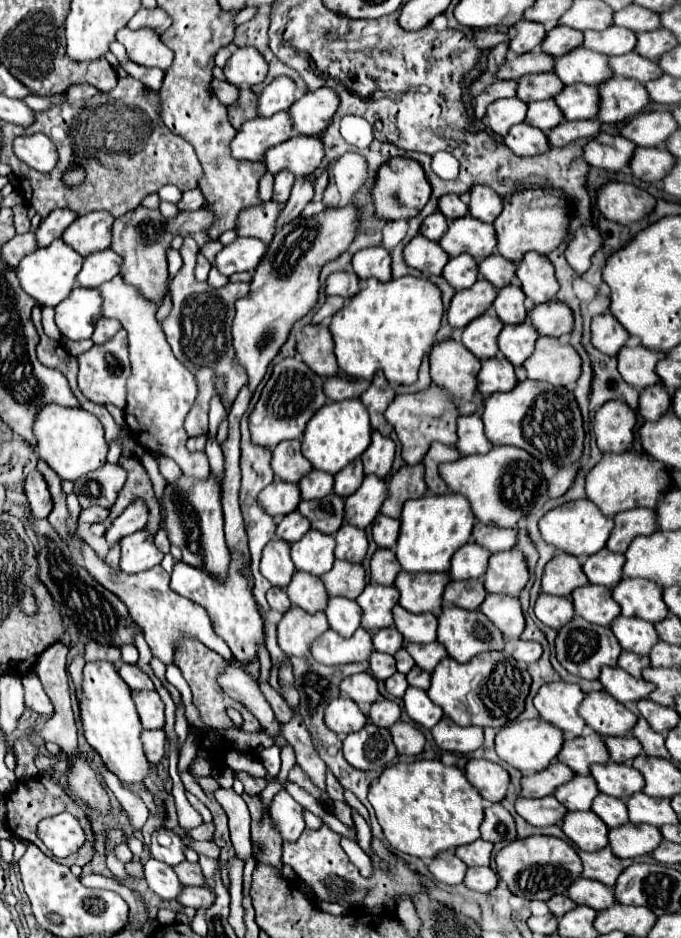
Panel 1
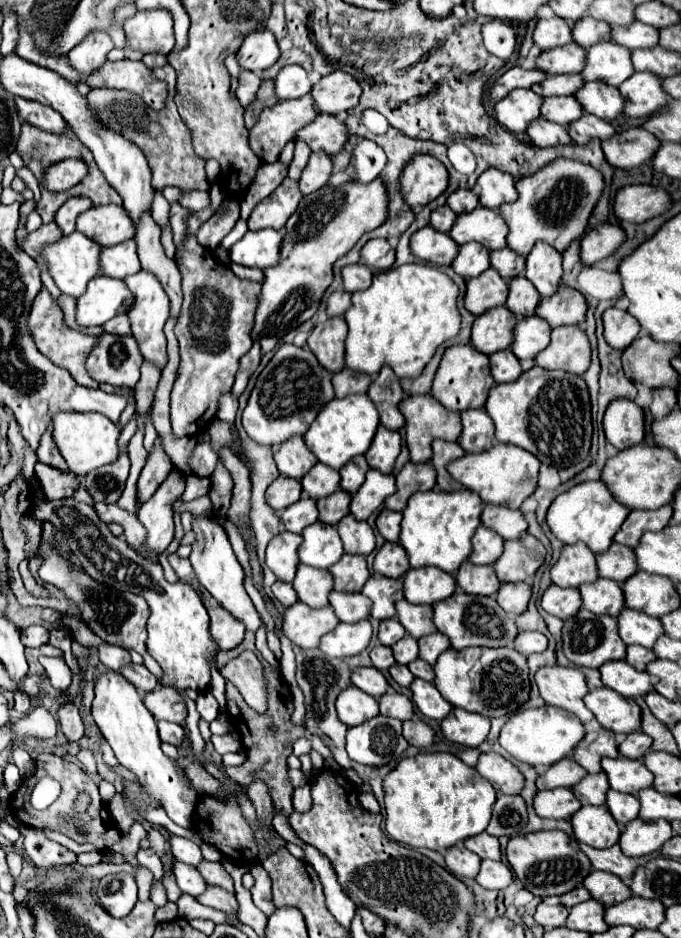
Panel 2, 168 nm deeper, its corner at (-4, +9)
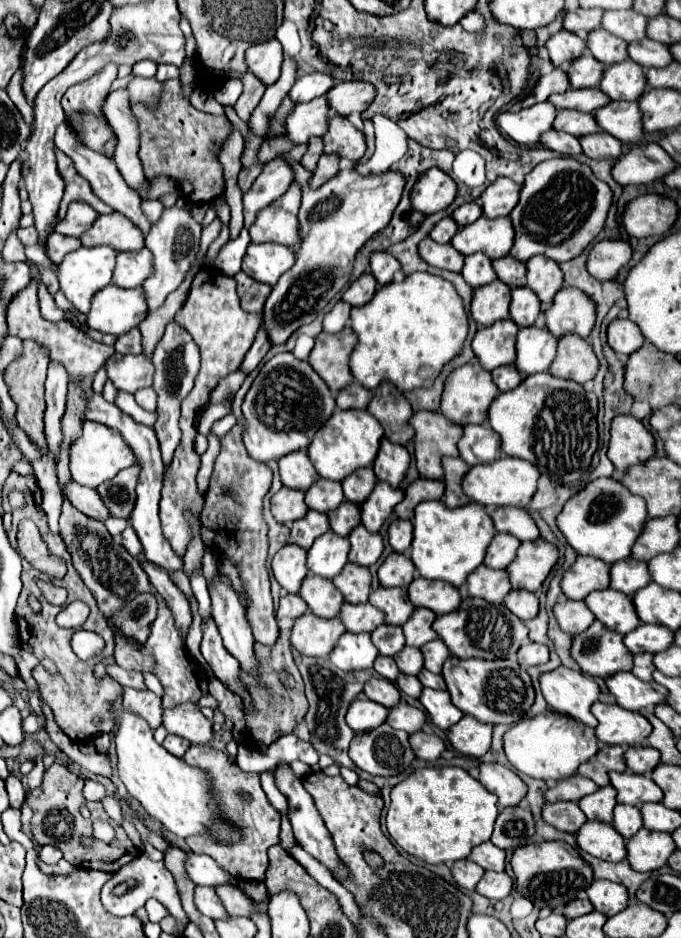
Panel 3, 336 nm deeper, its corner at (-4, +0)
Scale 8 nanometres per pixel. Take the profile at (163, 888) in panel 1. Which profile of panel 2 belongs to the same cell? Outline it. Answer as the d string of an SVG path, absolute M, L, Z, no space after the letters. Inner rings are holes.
M172 859L172 865L170 867L172 867L172 873L174 873L176 883L178 883L178 887L180 887L182 893L188 893L192 897L198 897L206 889L206 881L196 871L196 867L184 865L182 861L176 861L176 859Z

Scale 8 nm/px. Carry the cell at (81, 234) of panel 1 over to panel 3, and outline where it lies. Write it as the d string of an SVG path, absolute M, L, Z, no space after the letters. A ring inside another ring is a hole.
M106 214L98 216L90 230L86 230L82 236L82 246L102 246L108 244L118 252L124 250L140 250L144 248L144 236L142 230L124 218L122 214Z

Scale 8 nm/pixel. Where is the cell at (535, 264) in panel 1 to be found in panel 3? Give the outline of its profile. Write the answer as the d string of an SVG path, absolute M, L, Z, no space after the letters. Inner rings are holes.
M532 256L526 262L528 268L528 288L532 288L542 306L550 306L554 294L562 288L562 270L560 266L546 256Z

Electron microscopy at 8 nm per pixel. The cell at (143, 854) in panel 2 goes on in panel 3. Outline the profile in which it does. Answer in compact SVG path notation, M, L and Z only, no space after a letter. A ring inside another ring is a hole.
M148 900L144 908L146 908L148 918L150 918L152 922L160 922L162 918L166 918L166 916L168 916L168 910L166 910L158 900Z

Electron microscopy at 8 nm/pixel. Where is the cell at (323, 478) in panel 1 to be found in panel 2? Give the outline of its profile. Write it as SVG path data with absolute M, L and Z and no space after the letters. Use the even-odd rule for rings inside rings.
M316 463L304 477L302 477L302 487L312 499L328 497L340 487L340 475L338 471L330 469L324 463Z

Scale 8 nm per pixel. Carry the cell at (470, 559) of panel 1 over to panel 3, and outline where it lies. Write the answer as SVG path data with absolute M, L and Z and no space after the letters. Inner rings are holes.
M496 534L494 540L488 546L484 564L490 568L508 568L512 564L512 560L516 558L516 550L518 550L520 542L516 536L512 534Z

